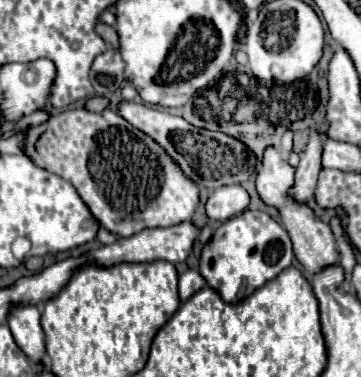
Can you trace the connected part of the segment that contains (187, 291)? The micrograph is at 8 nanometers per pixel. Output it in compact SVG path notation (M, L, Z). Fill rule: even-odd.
M187 270L185 274L181 274L181 276L179 276L179 286L177 286L181 302L187 302L187 300L189 300L197 290L201 290L203 286L205 286L205 280L199 276L197 270Z

